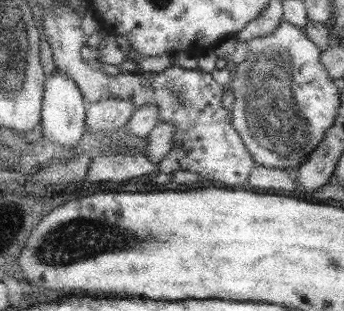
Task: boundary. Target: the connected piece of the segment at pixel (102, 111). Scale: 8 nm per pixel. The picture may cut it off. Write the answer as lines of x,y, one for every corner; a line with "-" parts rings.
122,98
100,100
90,106
87,125
94,132
110,132
115,134
124,124
129,124
137,112
134,101

